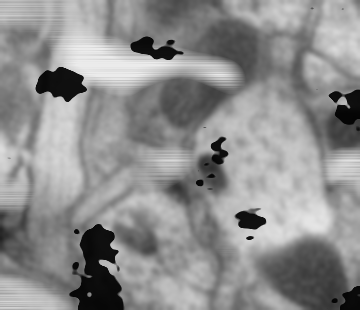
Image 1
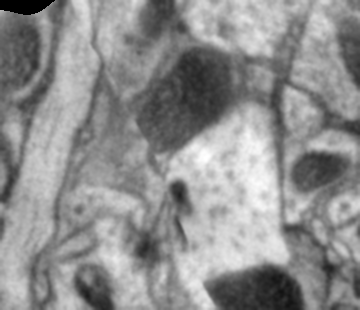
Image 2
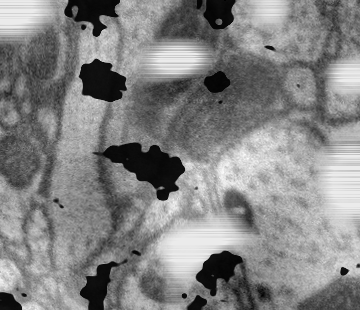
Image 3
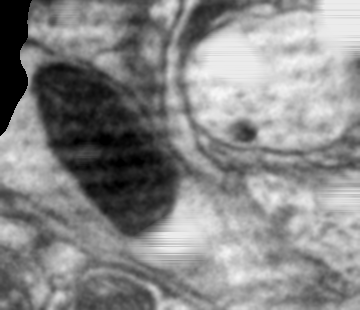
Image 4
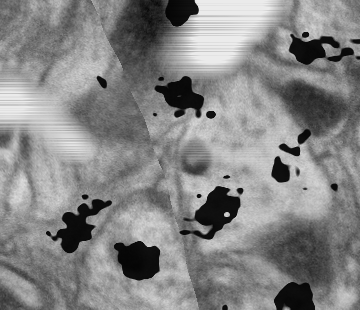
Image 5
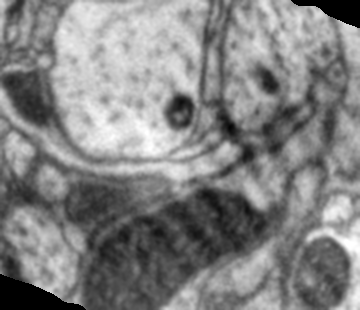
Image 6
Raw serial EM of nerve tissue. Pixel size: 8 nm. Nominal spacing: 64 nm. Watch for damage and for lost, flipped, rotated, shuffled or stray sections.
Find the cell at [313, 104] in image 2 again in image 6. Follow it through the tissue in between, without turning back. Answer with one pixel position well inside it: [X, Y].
[20, 154]

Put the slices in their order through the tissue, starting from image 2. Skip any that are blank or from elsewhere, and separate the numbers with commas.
2, 1, 3, 5, 6, 4

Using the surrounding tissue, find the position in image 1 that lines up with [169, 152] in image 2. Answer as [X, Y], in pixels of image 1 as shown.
[195, 123]

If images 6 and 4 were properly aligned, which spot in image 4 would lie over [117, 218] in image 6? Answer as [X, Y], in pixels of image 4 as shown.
[129, 106]

